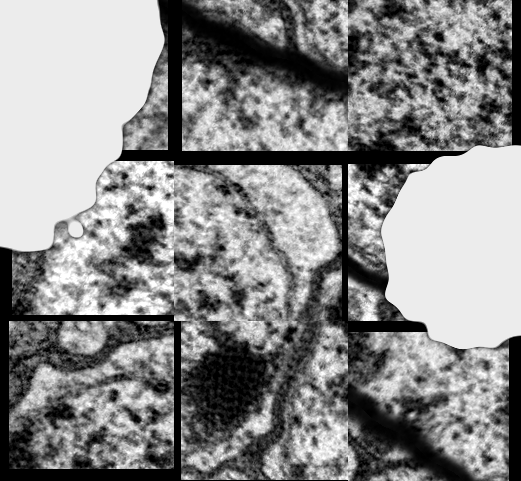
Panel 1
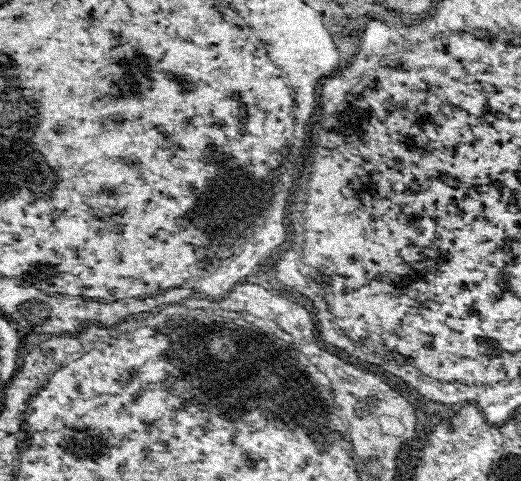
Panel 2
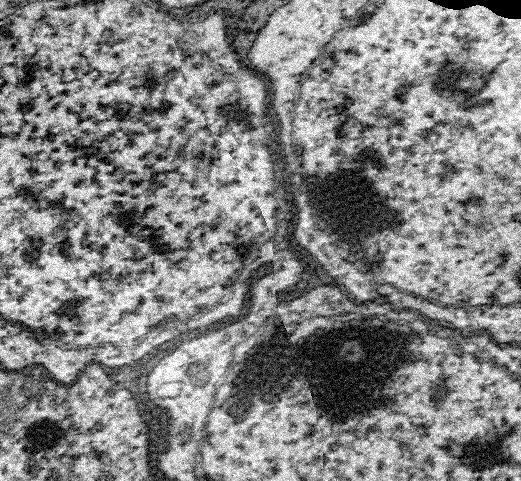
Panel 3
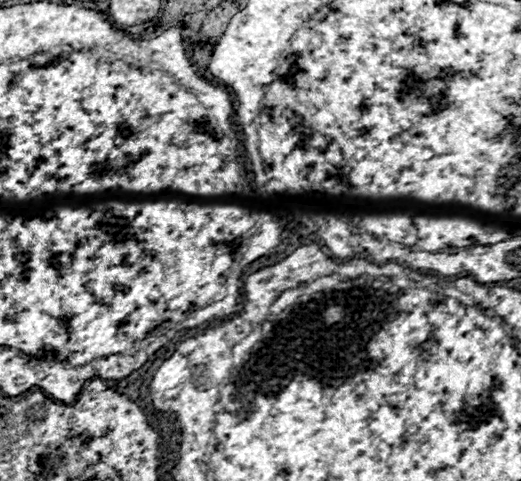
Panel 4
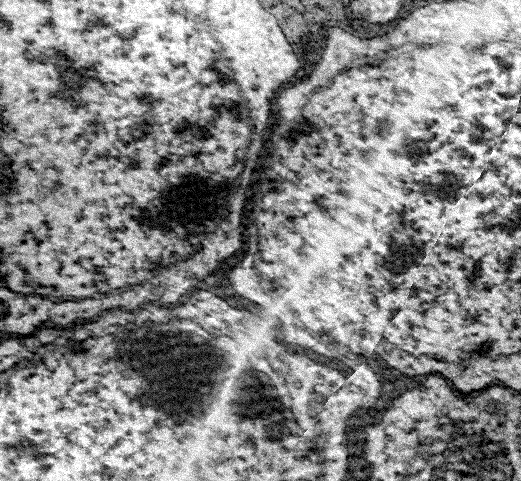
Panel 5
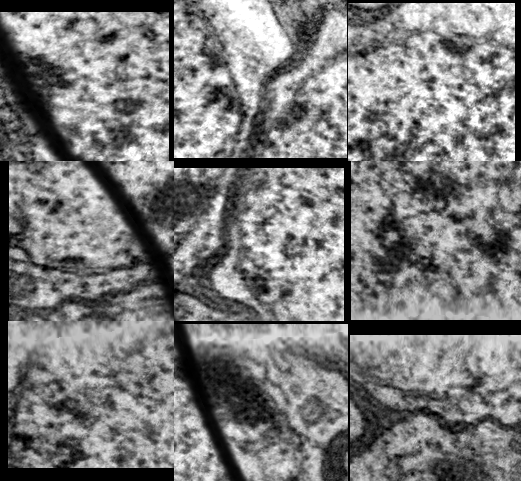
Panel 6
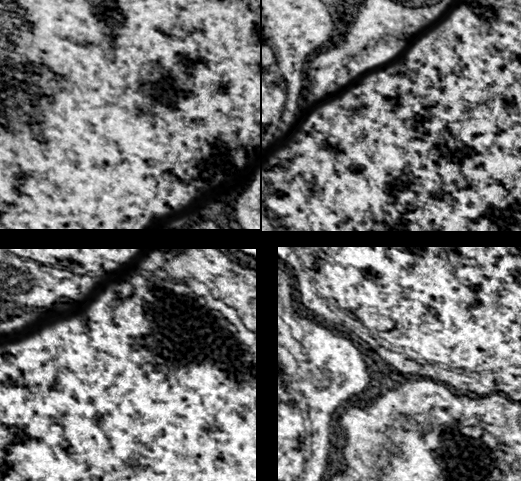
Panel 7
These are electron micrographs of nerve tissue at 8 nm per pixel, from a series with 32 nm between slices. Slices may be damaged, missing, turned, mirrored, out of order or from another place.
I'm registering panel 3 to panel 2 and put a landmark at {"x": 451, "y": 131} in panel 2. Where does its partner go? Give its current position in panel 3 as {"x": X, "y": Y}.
{"x": 122, "y": 95}

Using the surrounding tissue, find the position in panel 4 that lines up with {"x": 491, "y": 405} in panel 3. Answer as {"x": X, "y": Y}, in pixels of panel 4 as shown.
{"x": 480, "y": 355}

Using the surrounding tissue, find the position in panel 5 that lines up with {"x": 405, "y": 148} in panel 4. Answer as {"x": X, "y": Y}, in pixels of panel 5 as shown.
{"x": 102, "y": 136}

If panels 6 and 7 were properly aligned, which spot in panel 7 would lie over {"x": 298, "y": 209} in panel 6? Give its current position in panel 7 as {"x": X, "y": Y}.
{"x": 321, "y": 153}

